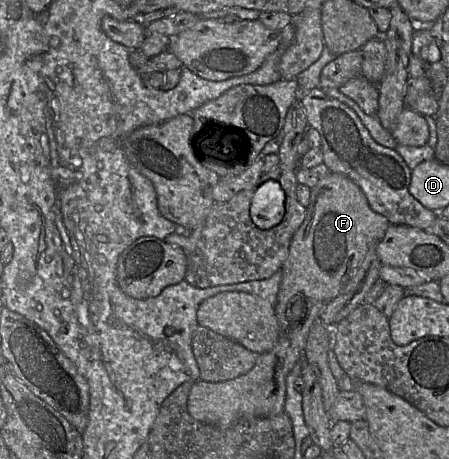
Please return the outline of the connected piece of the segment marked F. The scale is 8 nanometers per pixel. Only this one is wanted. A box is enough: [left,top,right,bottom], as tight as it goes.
[187,172,390,427]

